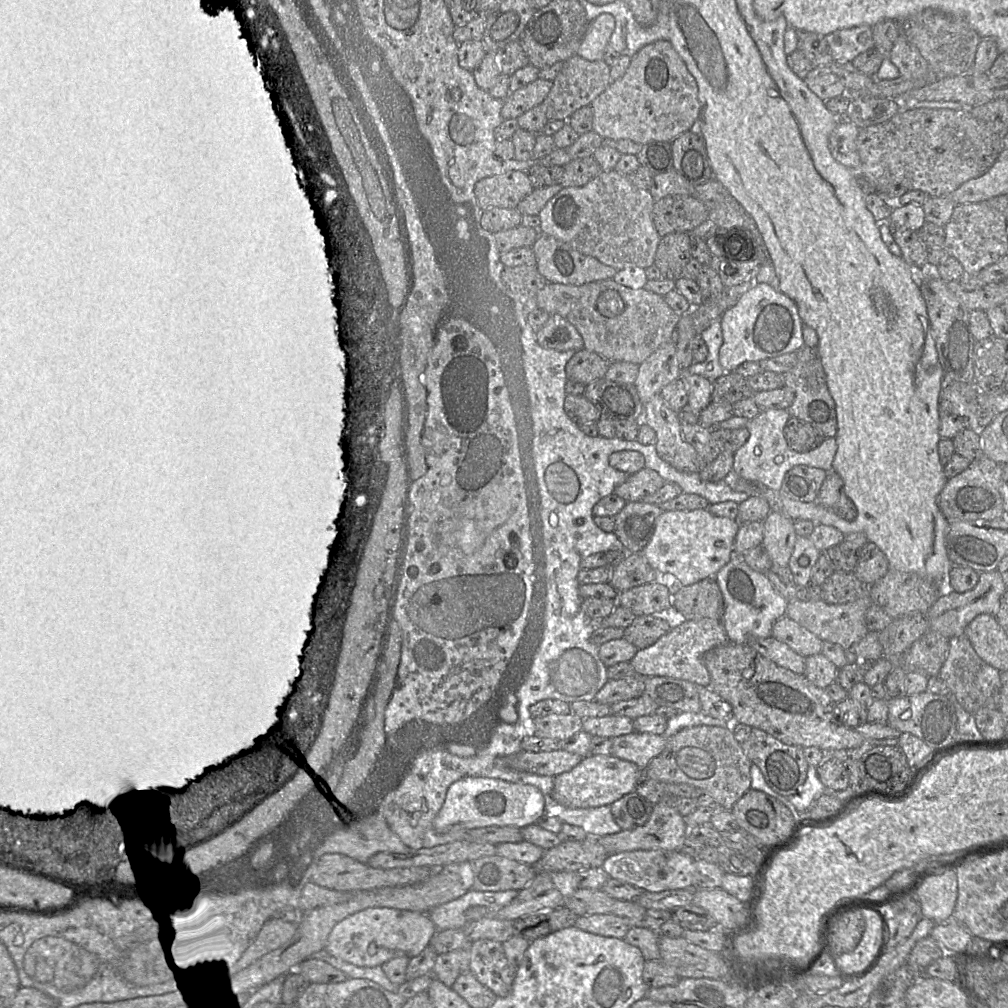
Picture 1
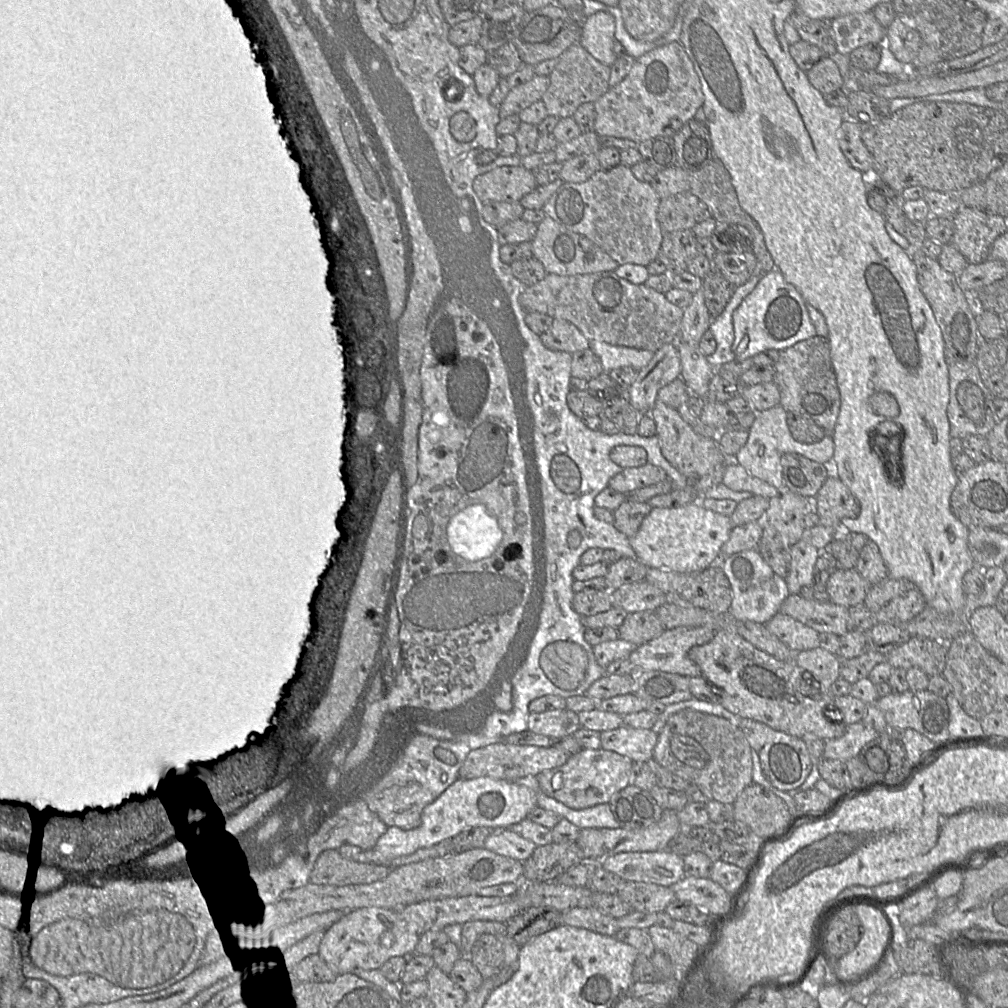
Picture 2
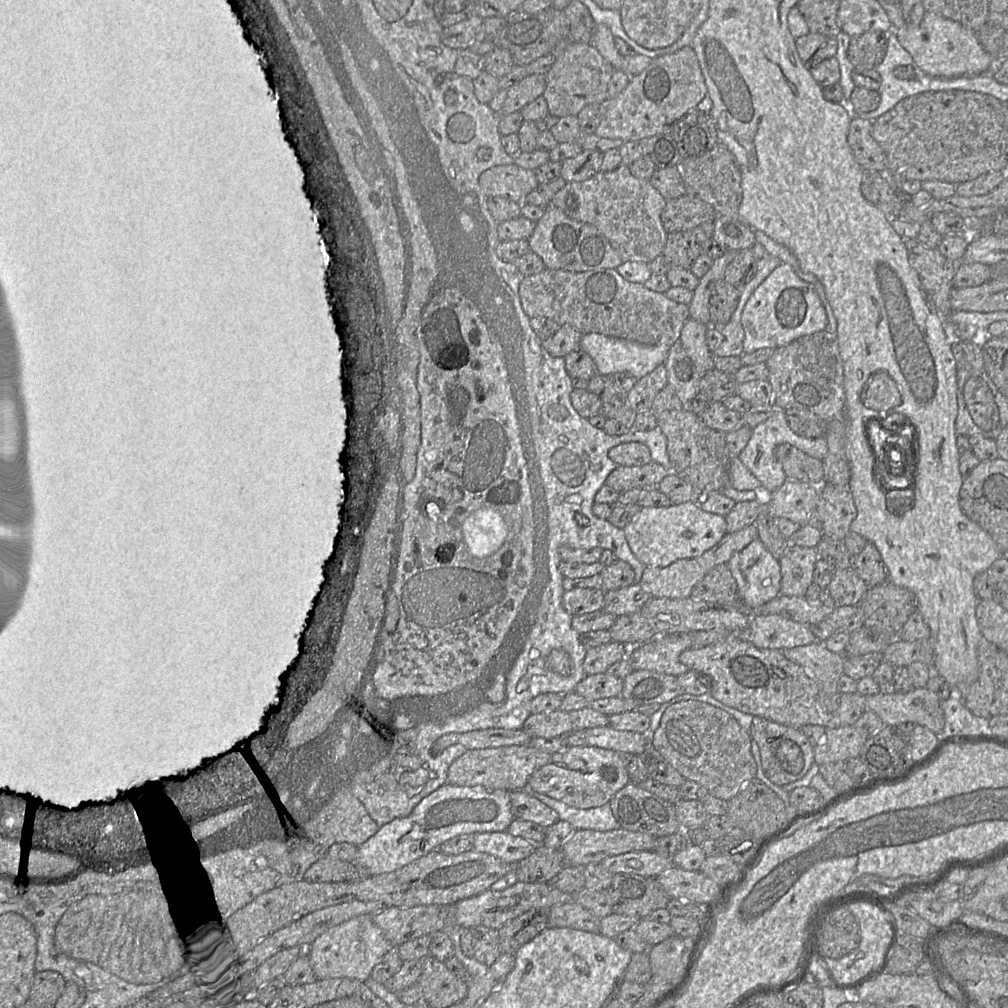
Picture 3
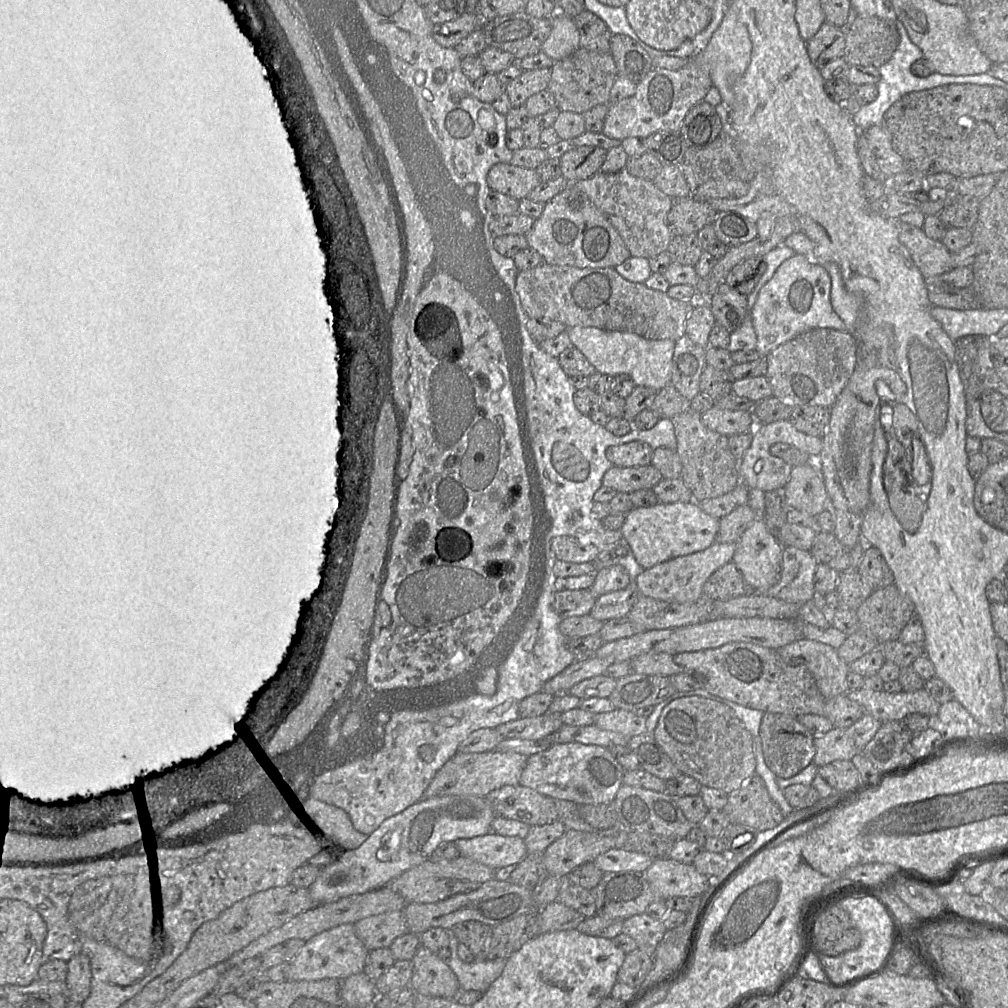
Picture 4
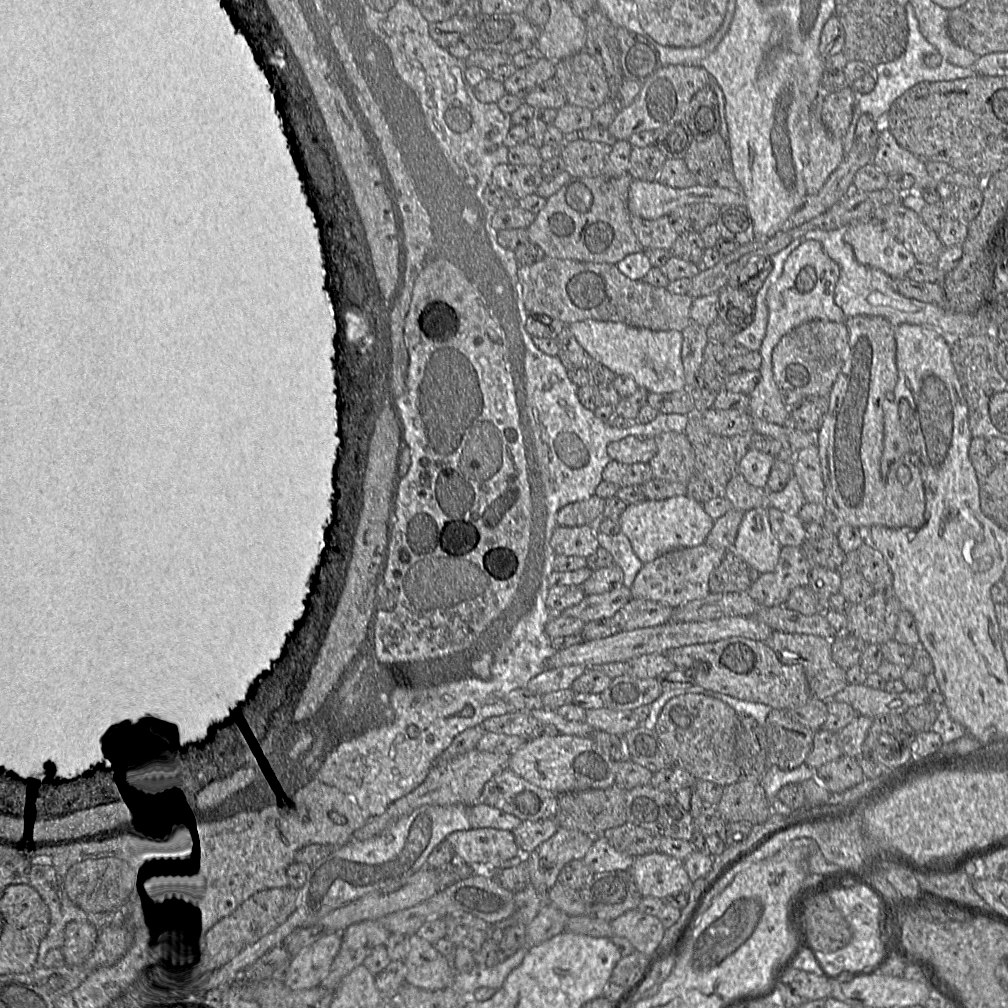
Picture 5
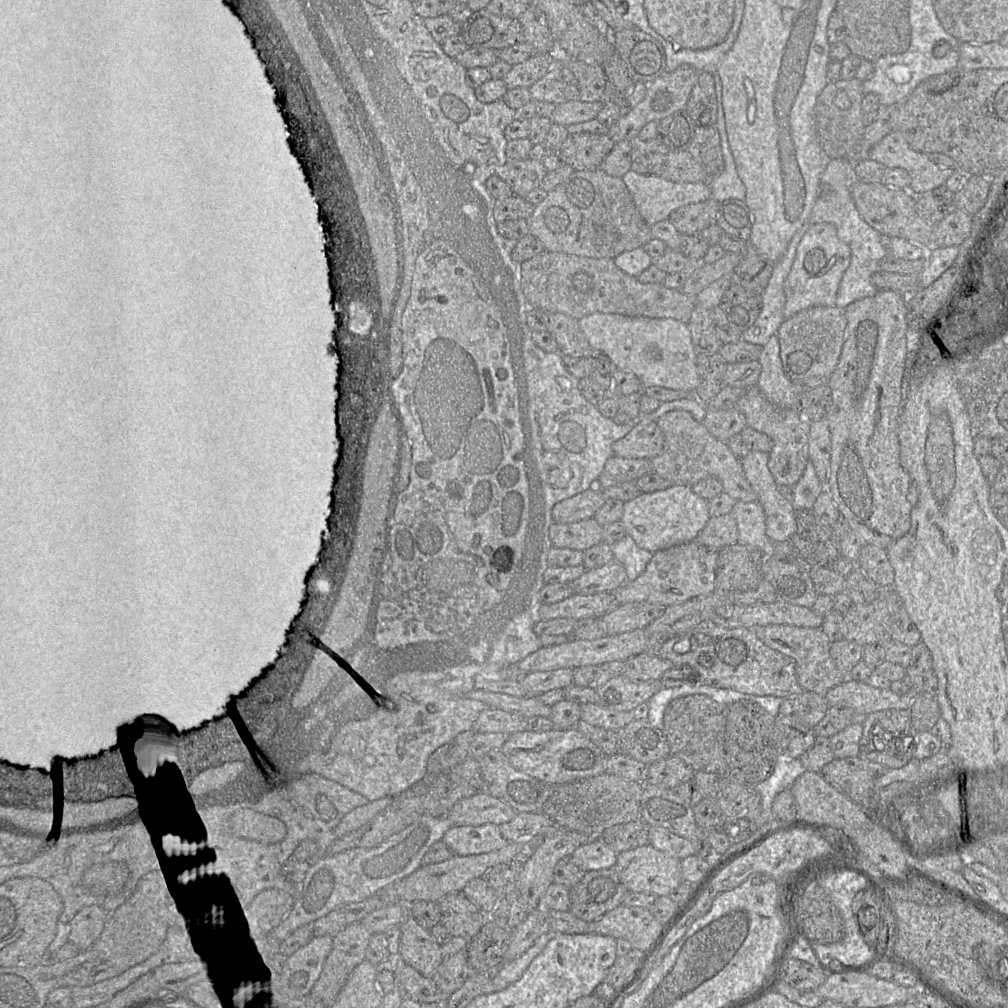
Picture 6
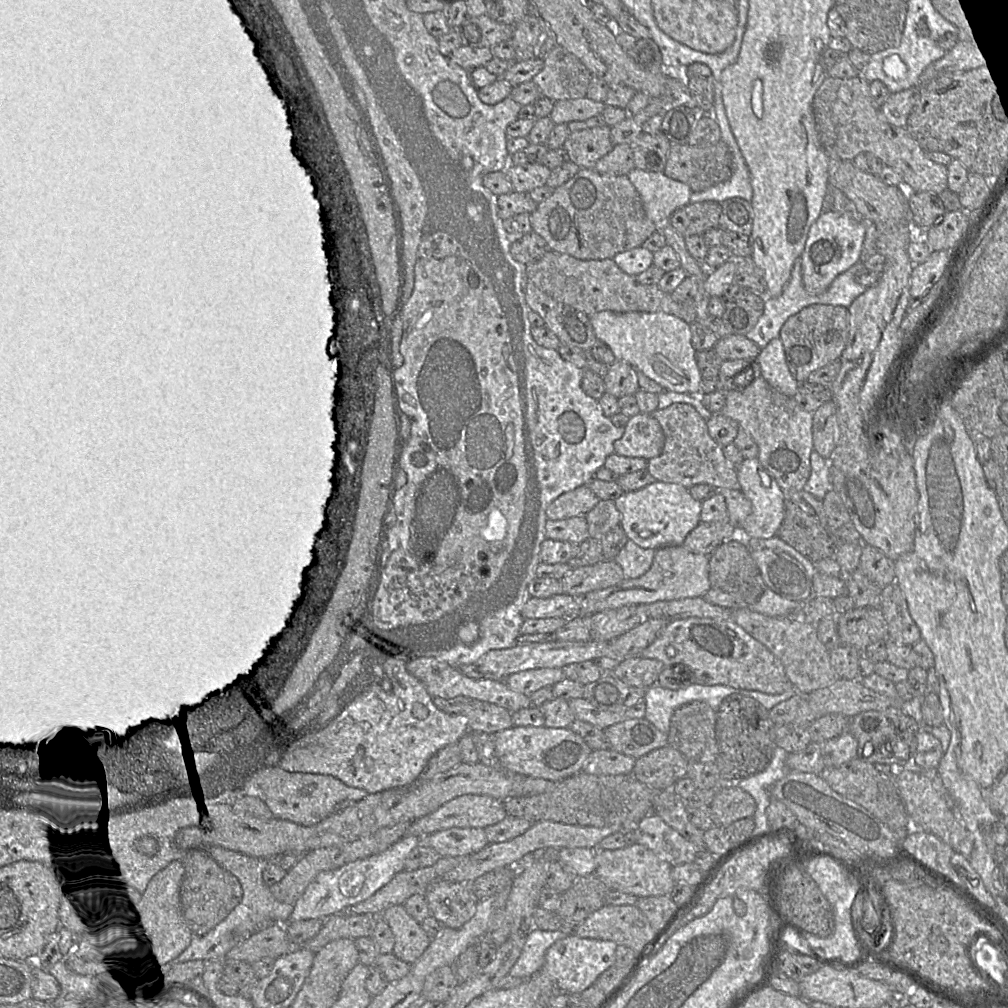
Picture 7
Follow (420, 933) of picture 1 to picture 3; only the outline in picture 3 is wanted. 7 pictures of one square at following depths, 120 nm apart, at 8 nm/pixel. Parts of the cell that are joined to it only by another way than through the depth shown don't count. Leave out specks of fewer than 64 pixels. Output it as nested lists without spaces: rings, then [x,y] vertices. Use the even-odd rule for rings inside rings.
[[[363,914],[336,925],[305,947],[317,980],[348,978],[364,982],[383,956],[394,947],[383,931],[374,923],[373,915]]]

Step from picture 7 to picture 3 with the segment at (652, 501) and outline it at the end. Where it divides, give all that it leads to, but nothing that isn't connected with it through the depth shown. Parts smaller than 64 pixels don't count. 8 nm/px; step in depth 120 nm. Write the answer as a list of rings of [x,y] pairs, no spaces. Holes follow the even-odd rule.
[[[699,503],[641,508],[623,531],[632,553],[645,567],[667,567],[680,559],[699,557],[718,544],[727,534],[725,517],[702,510]]]

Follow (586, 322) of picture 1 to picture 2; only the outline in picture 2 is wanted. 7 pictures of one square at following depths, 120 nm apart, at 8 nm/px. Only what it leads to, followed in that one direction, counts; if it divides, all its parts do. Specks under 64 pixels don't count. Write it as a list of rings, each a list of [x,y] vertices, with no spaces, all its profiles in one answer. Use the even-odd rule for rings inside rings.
[[[614,271],[592,274],[560,276],[547,274],[538,283],[525,287],[519,297],[521,306],[527,312],[538,312],[553,319],[563,319],[576,326],[589,342],[604,342],[613,346],[657,352],[666,344],[676,345],[684,310],[671,302],[660,292],[644,284],[633,284],[619,277]]]

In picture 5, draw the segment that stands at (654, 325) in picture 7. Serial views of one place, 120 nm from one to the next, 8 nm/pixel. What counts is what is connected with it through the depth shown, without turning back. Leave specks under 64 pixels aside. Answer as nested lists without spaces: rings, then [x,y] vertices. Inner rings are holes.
[[[582,320],[567,325],[580,346],[616,376],[631,376],[648,392],[669,393],[686,388],[681,349],[681,331],[652,331],[622,322]]]

